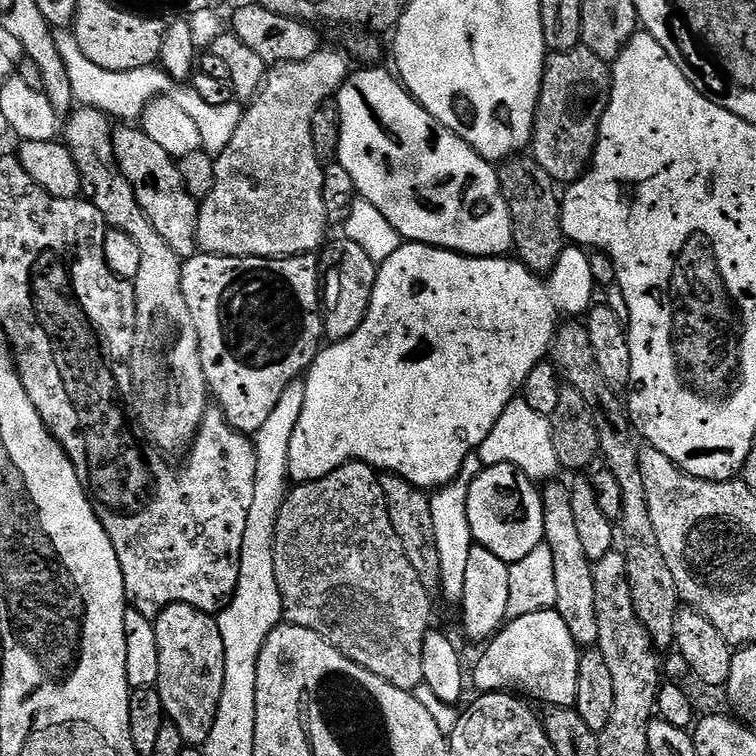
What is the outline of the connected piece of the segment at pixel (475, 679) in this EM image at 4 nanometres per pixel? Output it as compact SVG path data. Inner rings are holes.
M554 610L517 616L507 622L509 624L481 654L476 669L473 672L471 669L471 687L473 684L480 694L515 690L533 701L541 700L544 706L573 707L578 694L578 666L582 652L566 622L562 622Z

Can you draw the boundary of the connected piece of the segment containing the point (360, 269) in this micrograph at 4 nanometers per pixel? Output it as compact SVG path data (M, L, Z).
M345 238L329 239L323 245L318 263L322 269L322 315L324 318L324 335L329 341L345 340L362 326L370 298L374 294L374 282L378 265L366 254L366 250Z

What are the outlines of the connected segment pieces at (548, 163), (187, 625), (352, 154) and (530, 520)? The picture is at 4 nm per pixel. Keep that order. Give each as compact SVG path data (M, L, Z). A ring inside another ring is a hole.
M581 46L569 52L553 52L545 59L530 155L557 185L572 184L588 171L596 152L600 123L611 97L609 61L598 58L590 49Z
M171 604L154 621L158 634L158 682L156 689L162 698L167 723L178 726L185 745L208 743L222 686L226 678L226 650L220 625L215 615L189 604Z
M364 66L361 72L353 71L345 80L339 92L334 97L334 103L340 112L340 141L336 151L336 160L346 168L353 184L356 187L359 198L370 202L382 212L390 225L405 241L414 244L428 244L432 248L447 248L449 252L459 252L462 256L498 256L503 257L504 251L512 248L512 219L510 210L506 206L506 198L500 189L500 174L494 167L493 161L484 160L469 146L465 140L458 138L446 126L442 126L400 83L399 79L391 71L387 72L380 66Z
M489 464L474 478L468 495L468 521L479 547L498 554L509 566L544 543L544 497L541 489L512 464Z

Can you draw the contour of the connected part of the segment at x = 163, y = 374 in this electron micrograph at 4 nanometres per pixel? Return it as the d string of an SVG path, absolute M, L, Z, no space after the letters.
M80 106L67 117L67 120L64 142L71 150L75 164L78 166L83 195L103 214L105 223L111 229L120 229L130 235L141 251L141 268L132 281L135 286L136 345L133 346L132 354L126 361L126 368L132 371L132 384L136 387L136 416L140 419L139 431L160 452L183 453L195 440L196 432L204 421L204 413L210 407L210 393L206 374L202 370L198 330L194 330L194 318L190 318L190 306L186 306L186 298L182 294L181 258L178 254L174 254L174 250L170 250L170 246L166 246L162 234L158 234L153 224L146 218L145 212L138 205L133 187L126 182L125 176L121 173L112 145L114 124L107 113L98 108Z

